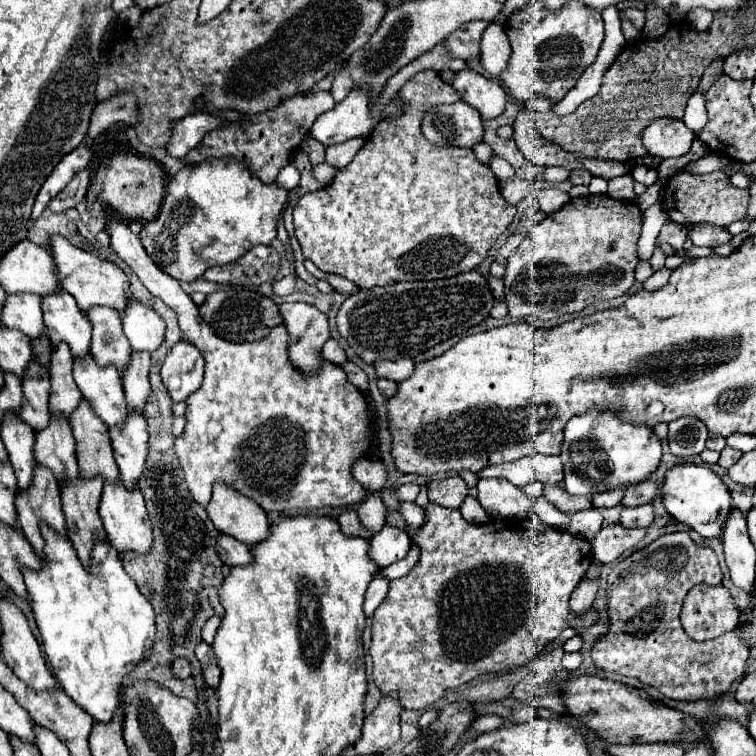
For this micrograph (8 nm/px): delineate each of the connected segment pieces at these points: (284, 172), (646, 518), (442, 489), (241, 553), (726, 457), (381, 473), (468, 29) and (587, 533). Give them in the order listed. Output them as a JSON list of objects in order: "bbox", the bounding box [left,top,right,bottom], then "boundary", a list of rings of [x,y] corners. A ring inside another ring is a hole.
[{"bbox":[276,162,300,190],"boundary":[[[288,162],[276,176],[276,184],[280,184],[282,188],[286,186],[286,190],[292,190],[298,186],[298,180],[300,180],[300,172]]]},{"bbox":[620,504,654,528],"boundary":[[[644,504],[644,506],[636,506],[636,508],[624,508],[622,516],[620,516],[620,524],[628,526],[628,528],[650,526],[652,522],[654,522],[654,506],[652,504]]]},{"bbox":[428,476,468,508],"boundary":[[[460,476],[432,480],[428,484],[430,502],[444,508],[458,508],[466,496],[468,496],[468,486]]]},{"bbox":[218,534,254,568],"boundary":[[[224,534],[220,536],[220,542],[218,542],[218,554],[220,554],[220,560],[228,564],[230,568],[246,566],[254,562],[254,556],[246,544],[234,540],[232,536],[224,536]]]},{"bbox":[718,446,742,468],"boundary":[[[726,446],[726,448],[720,452],[720,460],[718,460],[718,464],[720,464],[722,468],[728,468],[728,466],[732,466],[740,456],[742,456],[740,450]]]},{"bbox":[352,458,388,492],"boundary":[[[362,458],[352,466],[352,474],[354,478],[368,490],[376,490],[382,492],[382,488],[388,482],[388,472],[382,464],[382,460],[378,458]]]},{"bbox":[442,20,490,62],"boundary":[[[480,20],[480,22],[468,22],[464,26],[460,26],[456,32],[448,34],[442,44],[446,48],[446,52],[452,58],[460,58],[464,62],[470,60],[478,60],[480,58],[480,42],[482,42],[482,34],[484,30],[490,26],[490,22]]]},{"bbox":[560,508,602,540],"boundary":[[[590,508],[590,510],[582,510],[582,512],[576,512],[576,514],[568,514],[570,522],[566,528],[560,528],[576,538],[584,538],[584,540],[594,540],[594,536],[598,534],[598,530],[602,528],[602,514],[596,510],[596,508]]]}]

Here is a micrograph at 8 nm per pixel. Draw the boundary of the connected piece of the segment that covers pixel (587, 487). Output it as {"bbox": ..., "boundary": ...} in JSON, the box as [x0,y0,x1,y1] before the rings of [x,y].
{"bbox":[562,410,660,496],"boundary":[[[588,410],[588,414],[574,416],[564,428],[562,466],[564,488],[574,496],[594,496],[618,488],[630,488],[648,480],[660,466],[660,440],[648,426],[634,426],[616,418],[612,410]]]}

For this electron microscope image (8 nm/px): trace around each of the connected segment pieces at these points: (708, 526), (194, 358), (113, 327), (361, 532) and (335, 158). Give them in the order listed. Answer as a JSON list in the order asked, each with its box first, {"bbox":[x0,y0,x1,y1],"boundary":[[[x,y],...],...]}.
[{"bbox":[662,464,732,538],"boundary":[[[682,464],[674,466],[666,474],[666,482],[662,488],[662,498],[666,510],[682,524],[698,532],[702,538],[720,538],[724,532],[724,524],[732,512],[732,494],[726,484],[708,468]]]},{"bbox":[160,340,204,402],"boundary":[[[182,340],[168,352],[160,376],[172,402],[184,402],[200,388],[204,378],[204,358],[200,350]]]},{"bbox":[88,306,132,372],"boundary":[[[102,306],[92,308],[88,320],[94,326],[90,354],[98,366],[114,366],[118,372],[124,372],[130,364],[132,348],[122,332],[122,318],[116,310]]]},{"bbox":[338,510,372,538],"boundary":[[[346,510],[338,516],[338,524],[340,524],[340,530],[348,536],[362,536],[362,538],[370,538],[372,534],[368,530],[362,528],[358,516],[356,516],[356,510]]]},{"bbox":[325,137,364,170],"boundary":[[[356,137],[344,144],[329,146],[326,148],[325,162],[334,166],[336,170],[342,170],[352,162],[352,156],[360,150],[360,146],[363,146],[364,143],[363,137]]]}]

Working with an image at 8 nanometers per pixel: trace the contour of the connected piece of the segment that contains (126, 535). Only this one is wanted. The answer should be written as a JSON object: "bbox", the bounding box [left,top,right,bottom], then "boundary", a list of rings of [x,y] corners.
{"bbox":[100,482,152,556],"boundary":[[[120,482],[120,486],[104,486],[104,494],[100,500],[100,518],[104,522],[106,534],[108,534],[108,542],[118,550],[120,556],[132,552],[138,556],[146,556],[152,550],[152,522],[146,510],[146,502],[140,494],[140,490],[136,488],[134,492],[124,490],[124,484]]]}

